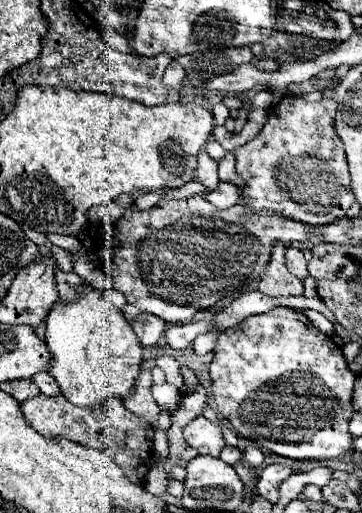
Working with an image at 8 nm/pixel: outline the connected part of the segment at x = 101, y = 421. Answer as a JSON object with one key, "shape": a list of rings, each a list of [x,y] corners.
{"shape":[[[38,394],[36,398],[22,402],[20,412],[26,418],[26,422],[48,440],[66,438],[70,442],[78,442],[82,446],[96,448],[96,450],[108,454],[114,462],[118,462],[118,466],[124,470],[124,474],[136,484],[144,482],[148,470],[154,464],[154,456],[152,456],[154,430],[144,418],[128,412],[122,404],[122,398],[114,396],[114,398],[108,398],[106,402],[102,402],[102,406],[80,408],[80,406],[70,404],[62,394],[58,394],[58,396]]]}

